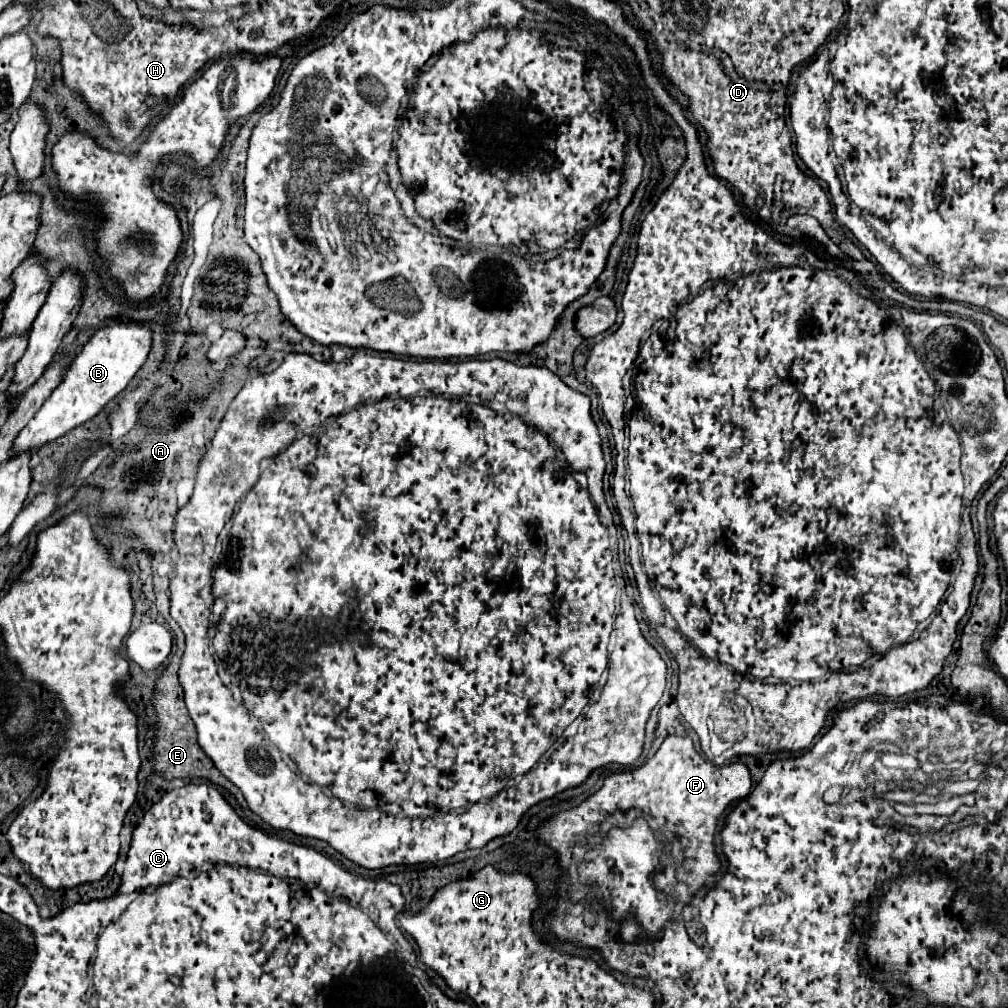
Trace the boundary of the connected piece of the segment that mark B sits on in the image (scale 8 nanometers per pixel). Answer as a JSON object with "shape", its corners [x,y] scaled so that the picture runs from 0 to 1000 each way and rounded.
{"shape":[[[110,321],[96,327],[94,333],[82,343],[82,347],[68,361],[61,381],[45,397],[35,415],[19,429],[19,433],[13,438],[11,454],[19,452],[21,448],[37,448],[47,438],[53,438],[55,435],[66,431],[70,425],[96,413],[112,395],[116,395],[126,385],[136,367],[144,361],[148,345],[150,345],[150,327],[146,323]]]}

